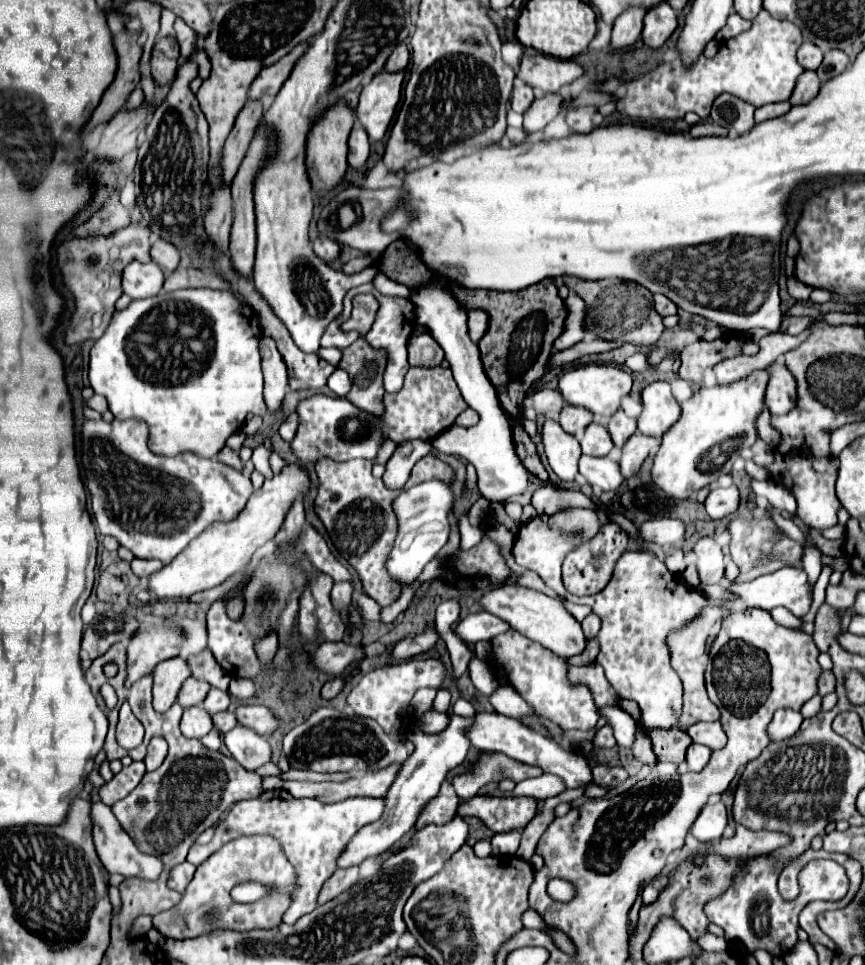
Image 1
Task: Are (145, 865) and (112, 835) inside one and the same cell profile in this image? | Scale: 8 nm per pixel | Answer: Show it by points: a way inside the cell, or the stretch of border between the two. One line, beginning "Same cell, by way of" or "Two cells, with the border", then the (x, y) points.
Same cell, by way of (130, 848)

